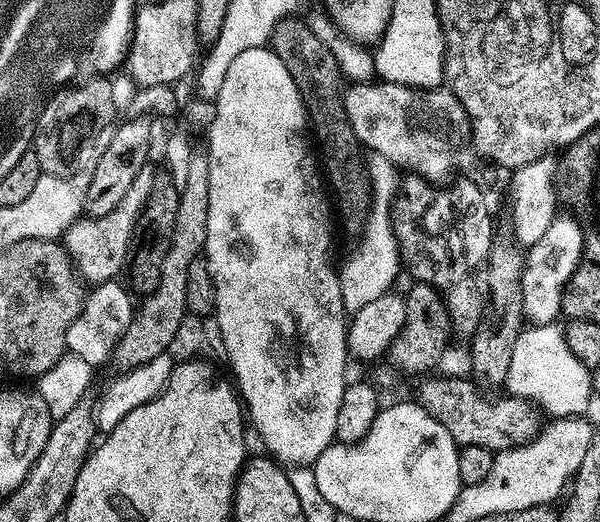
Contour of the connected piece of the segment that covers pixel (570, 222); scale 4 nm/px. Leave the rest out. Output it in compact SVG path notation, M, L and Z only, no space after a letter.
M557 215L545 235L526 250L521 275L523 316L528 322L549 325L563 311L563 292L583 255L583 228L575 217Z

